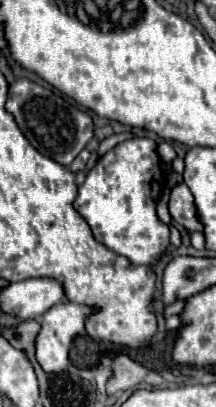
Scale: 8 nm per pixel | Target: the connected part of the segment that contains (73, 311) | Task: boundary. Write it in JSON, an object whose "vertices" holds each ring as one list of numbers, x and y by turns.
{"vertices":[[59,302,43,314,41,330,35,338,35,356,45,372,65,372,69,366,69,348,75,336,83,334,83,322,91,308]]}

